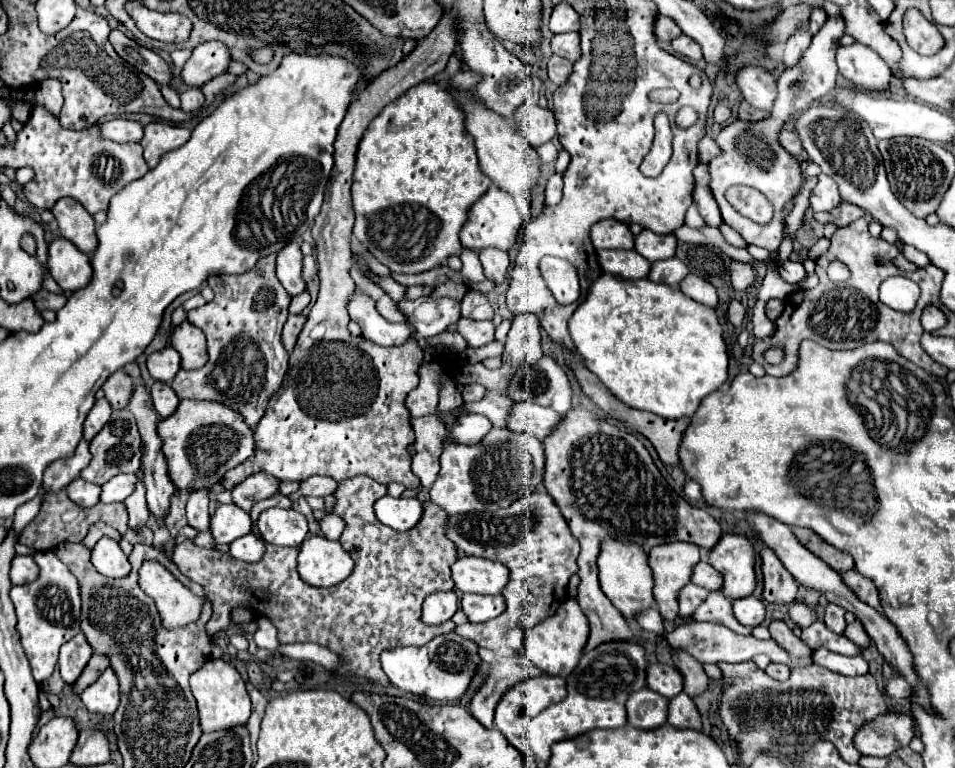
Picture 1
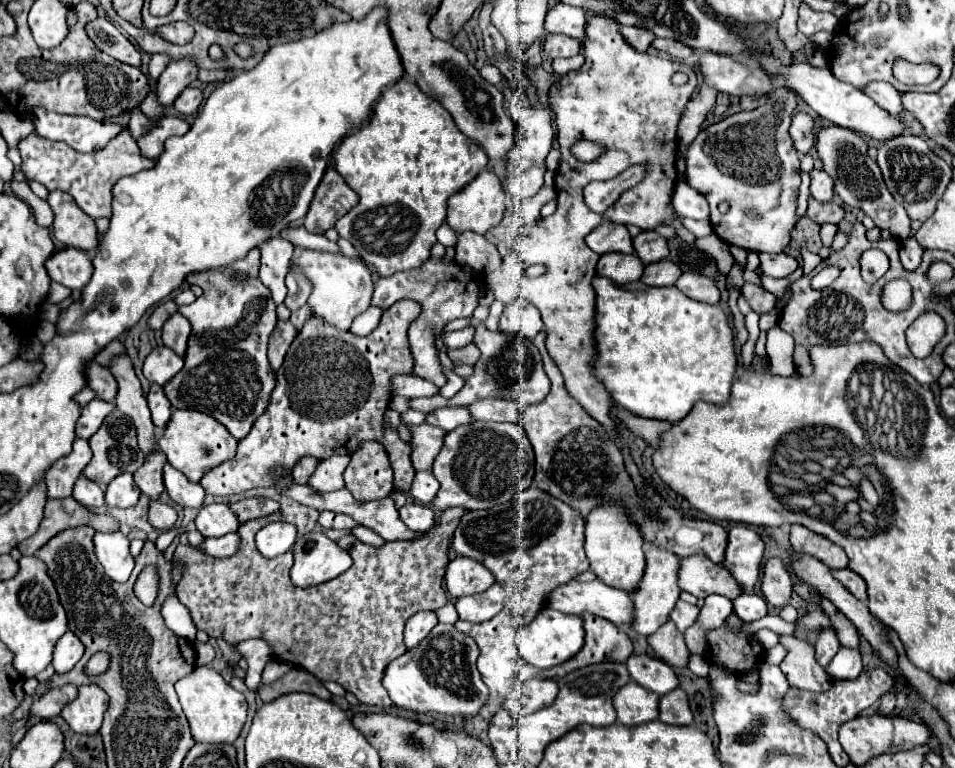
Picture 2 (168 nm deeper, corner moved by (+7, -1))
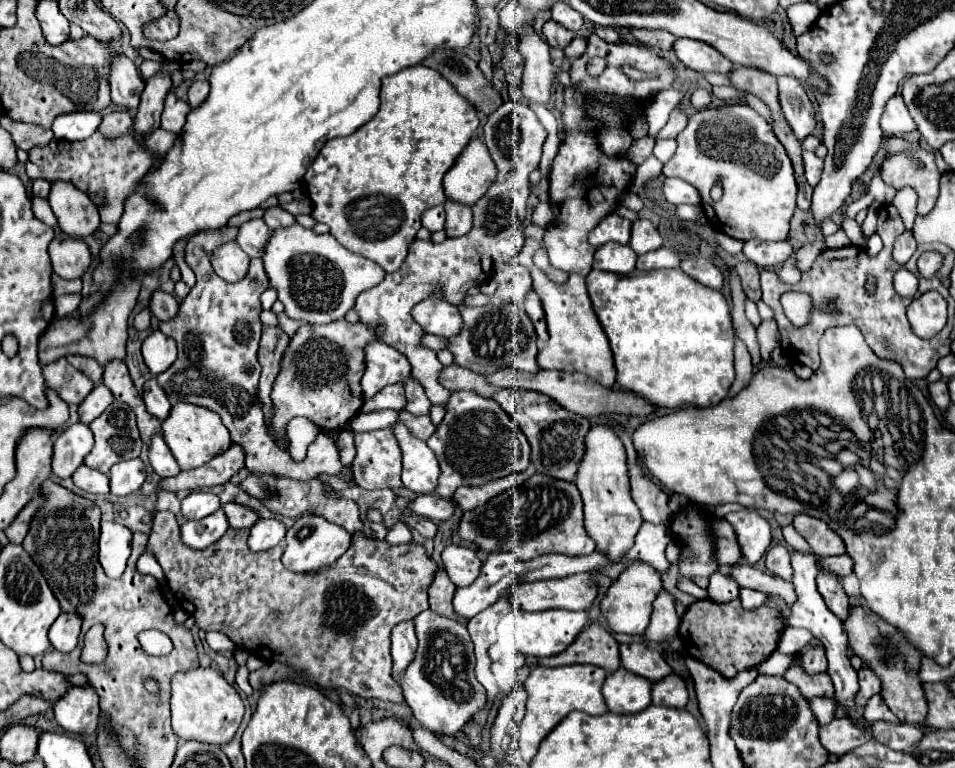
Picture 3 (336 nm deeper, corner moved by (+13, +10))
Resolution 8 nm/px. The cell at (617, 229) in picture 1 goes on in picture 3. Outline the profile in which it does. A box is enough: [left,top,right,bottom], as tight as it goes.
[589,213,631,247]

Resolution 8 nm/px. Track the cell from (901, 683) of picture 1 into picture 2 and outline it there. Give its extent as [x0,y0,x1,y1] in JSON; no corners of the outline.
[879,692,897,714]

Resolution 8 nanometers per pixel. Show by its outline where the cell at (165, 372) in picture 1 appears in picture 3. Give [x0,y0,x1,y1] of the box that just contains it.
[143,331,177,375]

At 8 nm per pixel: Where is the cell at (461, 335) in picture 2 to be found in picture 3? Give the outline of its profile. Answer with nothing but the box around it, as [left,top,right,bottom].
[413,299,461,338]

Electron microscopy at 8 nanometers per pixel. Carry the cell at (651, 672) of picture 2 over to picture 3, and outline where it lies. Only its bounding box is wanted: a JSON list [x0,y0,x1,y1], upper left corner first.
[619,643,671,683]

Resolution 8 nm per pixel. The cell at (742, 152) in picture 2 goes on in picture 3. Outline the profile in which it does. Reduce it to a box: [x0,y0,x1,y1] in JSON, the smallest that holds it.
[663,105,797,241]

